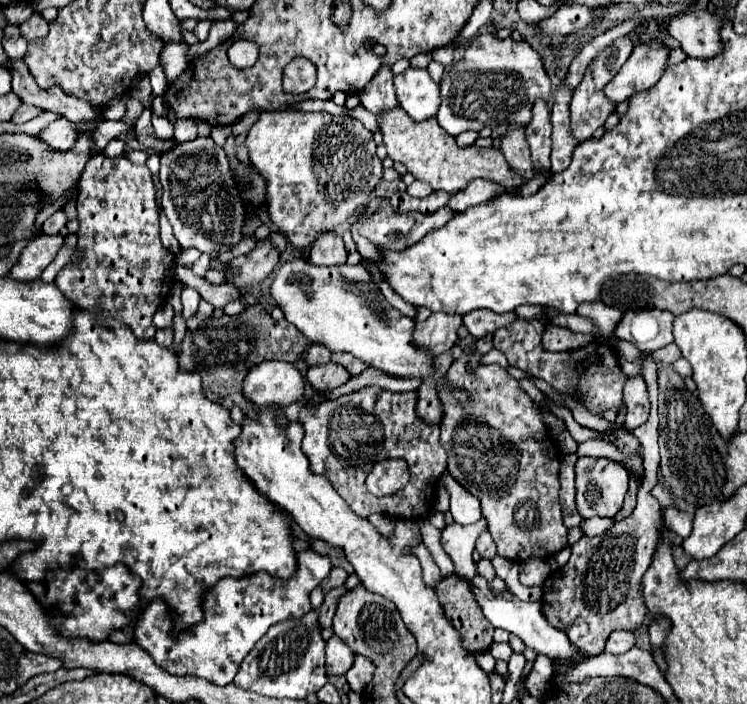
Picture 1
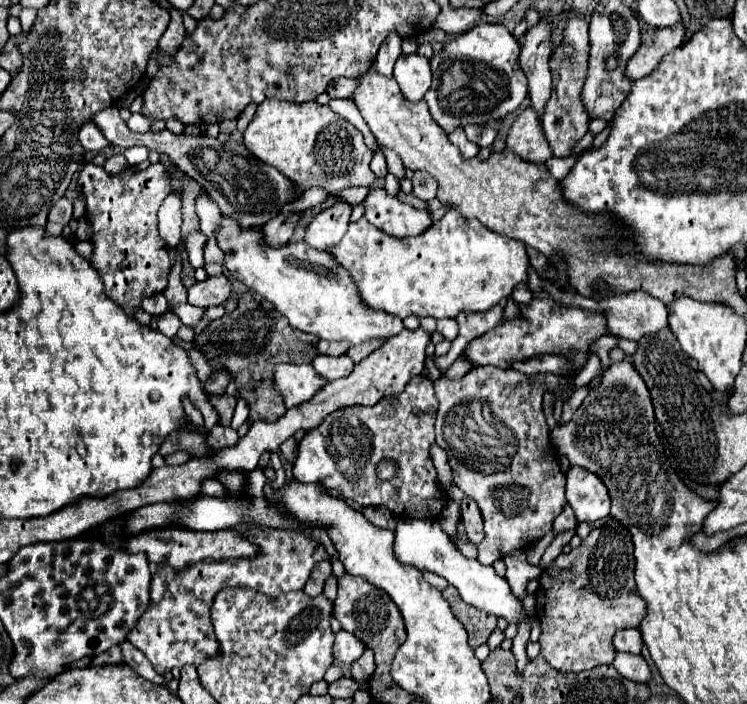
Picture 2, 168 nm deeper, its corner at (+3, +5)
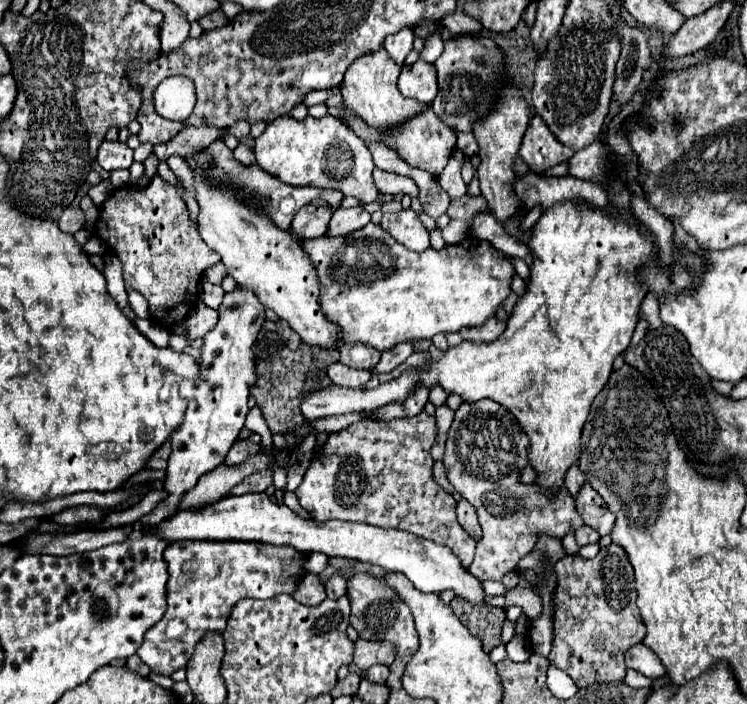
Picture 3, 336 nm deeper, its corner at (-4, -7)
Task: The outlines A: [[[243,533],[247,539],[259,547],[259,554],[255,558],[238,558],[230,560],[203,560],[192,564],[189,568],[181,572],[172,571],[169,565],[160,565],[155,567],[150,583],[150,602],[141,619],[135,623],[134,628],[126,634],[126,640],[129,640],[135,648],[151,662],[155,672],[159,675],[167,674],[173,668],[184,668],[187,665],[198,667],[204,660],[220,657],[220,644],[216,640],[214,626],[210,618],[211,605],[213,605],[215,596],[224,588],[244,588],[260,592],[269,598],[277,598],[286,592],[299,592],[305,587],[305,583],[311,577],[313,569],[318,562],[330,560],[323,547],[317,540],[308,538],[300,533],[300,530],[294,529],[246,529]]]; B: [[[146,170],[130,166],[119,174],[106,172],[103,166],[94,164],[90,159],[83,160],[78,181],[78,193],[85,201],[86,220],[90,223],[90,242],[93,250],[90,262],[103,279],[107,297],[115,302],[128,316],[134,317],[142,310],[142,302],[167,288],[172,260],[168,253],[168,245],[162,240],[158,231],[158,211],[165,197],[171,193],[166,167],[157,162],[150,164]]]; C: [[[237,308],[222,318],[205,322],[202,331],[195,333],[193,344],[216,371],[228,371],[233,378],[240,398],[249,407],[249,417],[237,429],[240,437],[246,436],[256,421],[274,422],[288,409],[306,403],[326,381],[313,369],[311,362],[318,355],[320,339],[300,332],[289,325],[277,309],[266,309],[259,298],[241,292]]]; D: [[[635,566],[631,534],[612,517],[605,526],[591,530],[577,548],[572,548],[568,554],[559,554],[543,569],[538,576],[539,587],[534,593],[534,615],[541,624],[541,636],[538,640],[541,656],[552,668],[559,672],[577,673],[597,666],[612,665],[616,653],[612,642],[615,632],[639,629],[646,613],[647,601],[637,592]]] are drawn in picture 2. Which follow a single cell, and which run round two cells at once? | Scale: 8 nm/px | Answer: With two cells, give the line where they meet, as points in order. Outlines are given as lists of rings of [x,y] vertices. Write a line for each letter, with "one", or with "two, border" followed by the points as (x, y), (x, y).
A: one
B: one
C: two, border (310, 364), (279, 362), (274, 367), (271, 383), (282, 397), (284, 405), (288, 408)
D: one

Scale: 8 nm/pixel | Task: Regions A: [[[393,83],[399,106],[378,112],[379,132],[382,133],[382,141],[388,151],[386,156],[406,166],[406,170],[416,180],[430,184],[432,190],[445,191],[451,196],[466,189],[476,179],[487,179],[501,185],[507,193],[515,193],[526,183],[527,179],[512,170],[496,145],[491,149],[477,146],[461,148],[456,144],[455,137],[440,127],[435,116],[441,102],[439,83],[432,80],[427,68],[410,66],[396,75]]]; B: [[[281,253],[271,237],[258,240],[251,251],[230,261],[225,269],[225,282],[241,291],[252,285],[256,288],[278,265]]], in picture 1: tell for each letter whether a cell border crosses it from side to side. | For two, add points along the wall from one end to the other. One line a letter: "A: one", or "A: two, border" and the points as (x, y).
A: two, border (398, 106), (415, 121), (434, 116)
B: one

